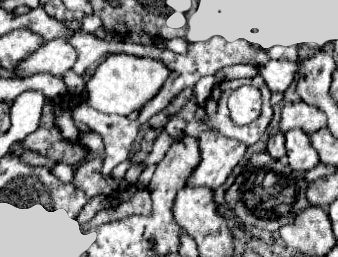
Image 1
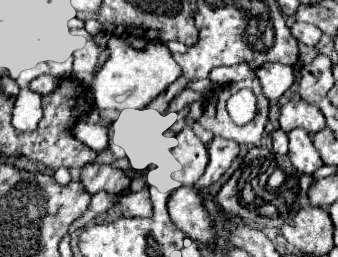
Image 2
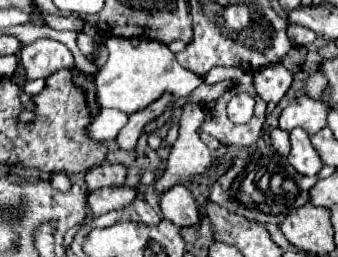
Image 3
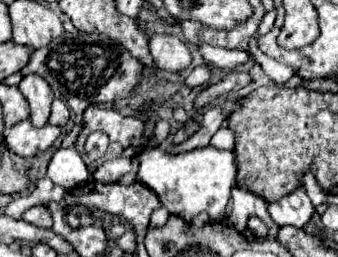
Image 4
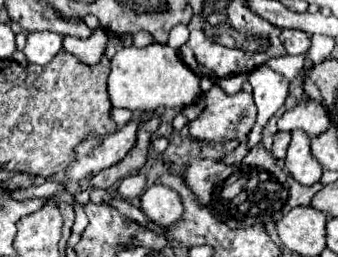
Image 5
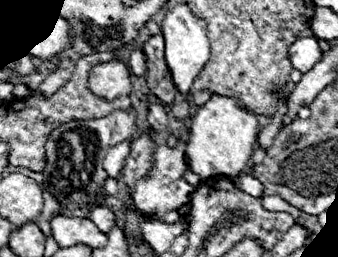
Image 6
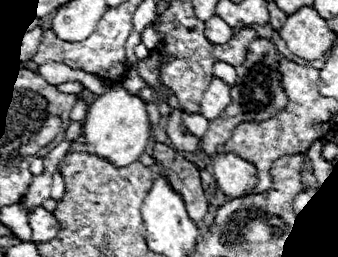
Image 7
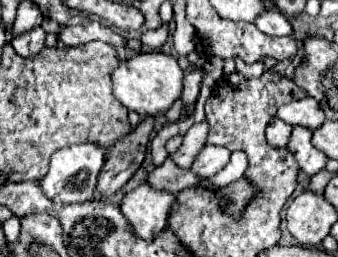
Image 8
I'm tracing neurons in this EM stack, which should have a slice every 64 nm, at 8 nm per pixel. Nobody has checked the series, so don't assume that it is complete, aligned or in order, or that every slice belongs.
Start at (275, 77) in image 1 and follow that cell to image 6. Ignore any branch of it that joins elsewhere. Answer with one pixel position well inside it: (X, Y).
(157, 235)

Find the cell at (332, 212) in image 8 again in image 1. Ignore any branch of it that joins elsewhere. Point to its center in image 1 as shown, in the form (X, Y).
(310, 233)

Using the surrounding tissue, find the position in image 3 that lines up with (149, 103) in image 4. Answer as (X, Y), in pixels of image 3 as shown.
(190, 153)

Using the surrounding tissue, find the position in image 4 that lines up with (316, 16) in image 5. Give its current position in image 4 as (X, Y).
(21, 240)

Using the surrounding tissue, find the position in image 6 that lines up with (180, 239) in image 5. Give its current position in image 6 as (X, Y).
(67, 84)

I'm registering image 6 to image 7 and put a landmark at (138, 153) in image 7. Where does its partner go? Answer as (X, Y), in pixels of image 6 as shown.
(203, 109)

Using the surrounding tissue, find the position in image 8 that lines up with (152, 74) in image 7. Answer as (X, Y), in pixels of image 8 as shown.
(213, 92)

